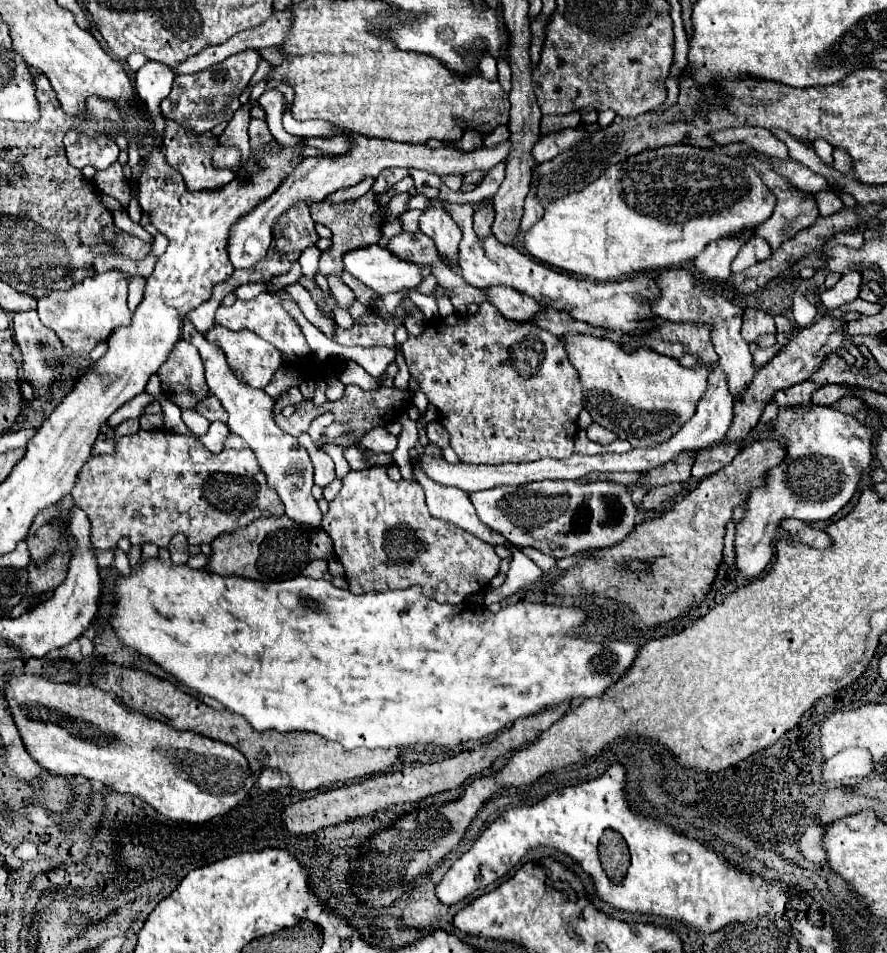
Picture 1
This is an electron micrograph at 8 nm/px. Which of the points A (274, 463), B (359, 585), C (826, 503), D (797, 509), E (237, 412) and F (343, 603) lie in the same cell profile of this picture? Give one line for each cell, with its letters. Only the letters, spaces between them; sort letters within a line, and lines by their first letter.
A E
B
C D
F

